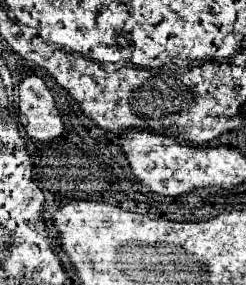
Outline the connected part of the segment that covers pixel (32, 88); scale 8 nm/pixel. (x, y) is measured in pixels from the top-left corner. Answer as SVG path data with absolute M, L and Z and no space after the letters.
M30 75L18 87L18 115L26 133L36 141L56 141L64 135L64 123L46 83Z

